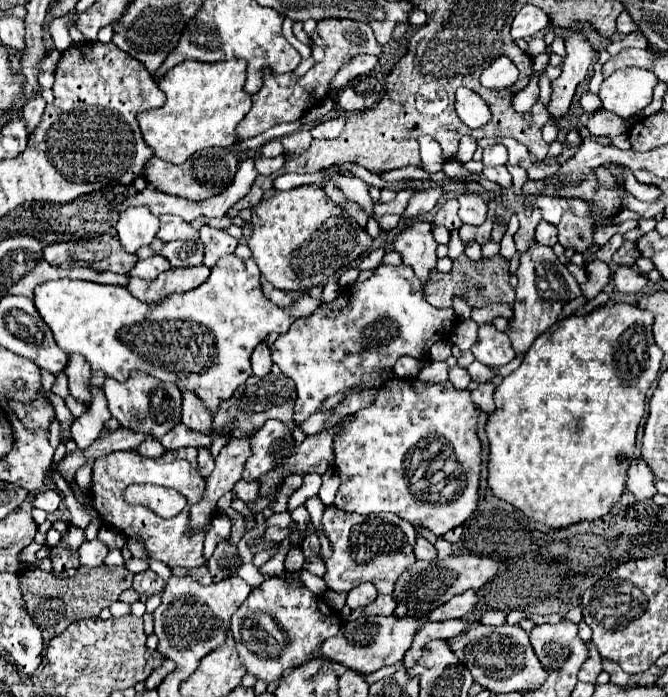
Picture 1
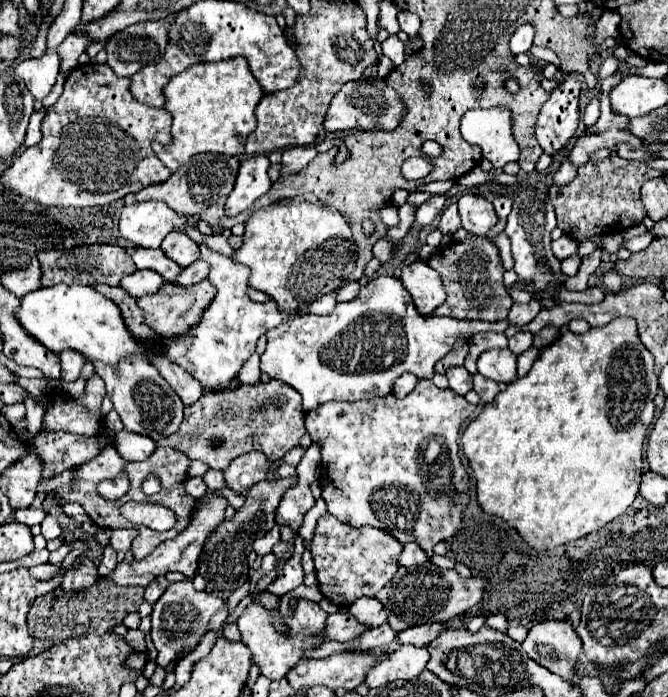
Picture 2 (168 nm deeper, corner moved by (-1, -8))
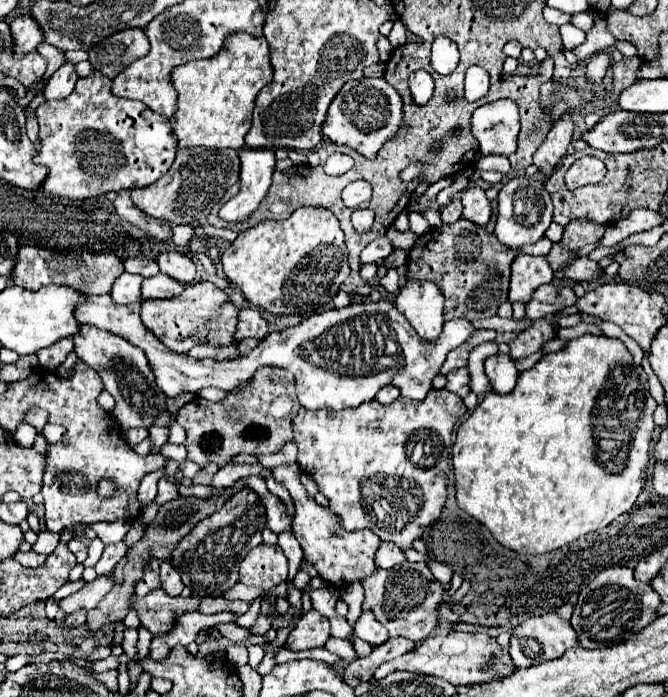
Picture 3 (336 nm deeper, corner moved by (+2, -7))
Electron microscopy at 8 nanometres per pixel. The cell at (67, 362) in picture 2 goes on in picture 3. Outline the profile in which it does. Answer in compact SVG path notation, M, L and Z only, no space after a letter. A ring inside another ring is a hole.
M61 339L57 343L53 343L51 347L45 347L41 351L37 351L37 357L39 357L39 365L45 369L45 371L55 371L63 361L65 357L73 351L73 339Z

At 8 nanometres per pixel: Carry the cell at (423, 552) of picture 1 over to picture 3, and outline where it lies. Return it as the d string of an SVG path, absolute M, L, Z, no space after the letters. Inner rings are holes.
M381 543L379 551L377 551L377 567L391 569L403 561L405 561L403 549L399 549L395 543Z

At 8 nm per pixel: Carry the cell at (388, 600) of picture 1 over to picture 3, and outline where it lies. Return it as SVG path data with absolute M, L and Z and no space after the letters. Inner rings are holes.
M319 611L303 613L297 627L287 637L287 649L303 651L323 647L329 639L329 619Z

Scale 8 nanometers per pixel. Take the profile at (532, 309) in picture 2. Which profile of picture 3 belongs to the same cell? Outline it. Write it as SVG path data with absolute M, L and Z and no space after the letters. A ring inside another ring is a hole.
M555 283L541 285L533 291L533 299L525 305L529 319L541 319L553 315L565 307L571 307L577 301L577 295L571 287L561 287Z

